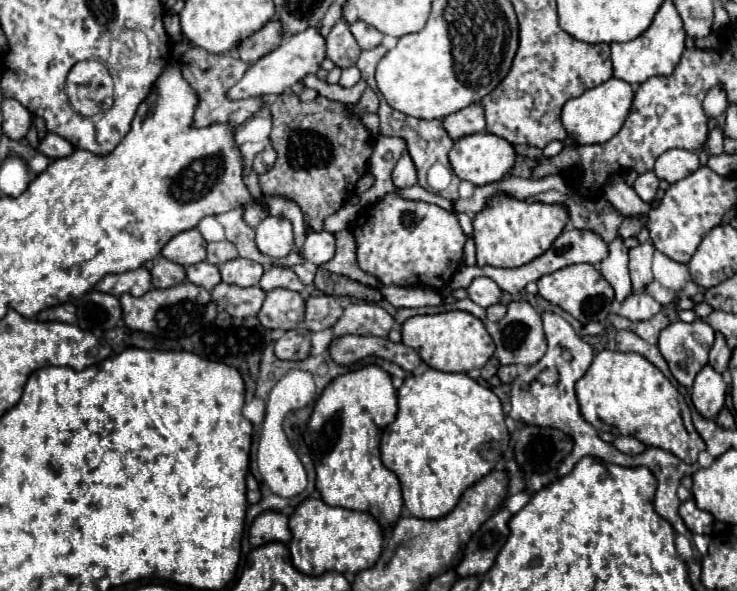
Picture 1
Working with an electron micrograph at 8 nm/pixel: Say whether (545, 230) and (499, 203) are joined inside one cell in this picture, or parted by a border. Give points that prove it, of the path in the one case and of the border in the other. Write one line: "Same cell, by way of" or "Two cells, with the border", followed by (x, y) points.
Same cell, by way of (525, 230), (515, 221)

